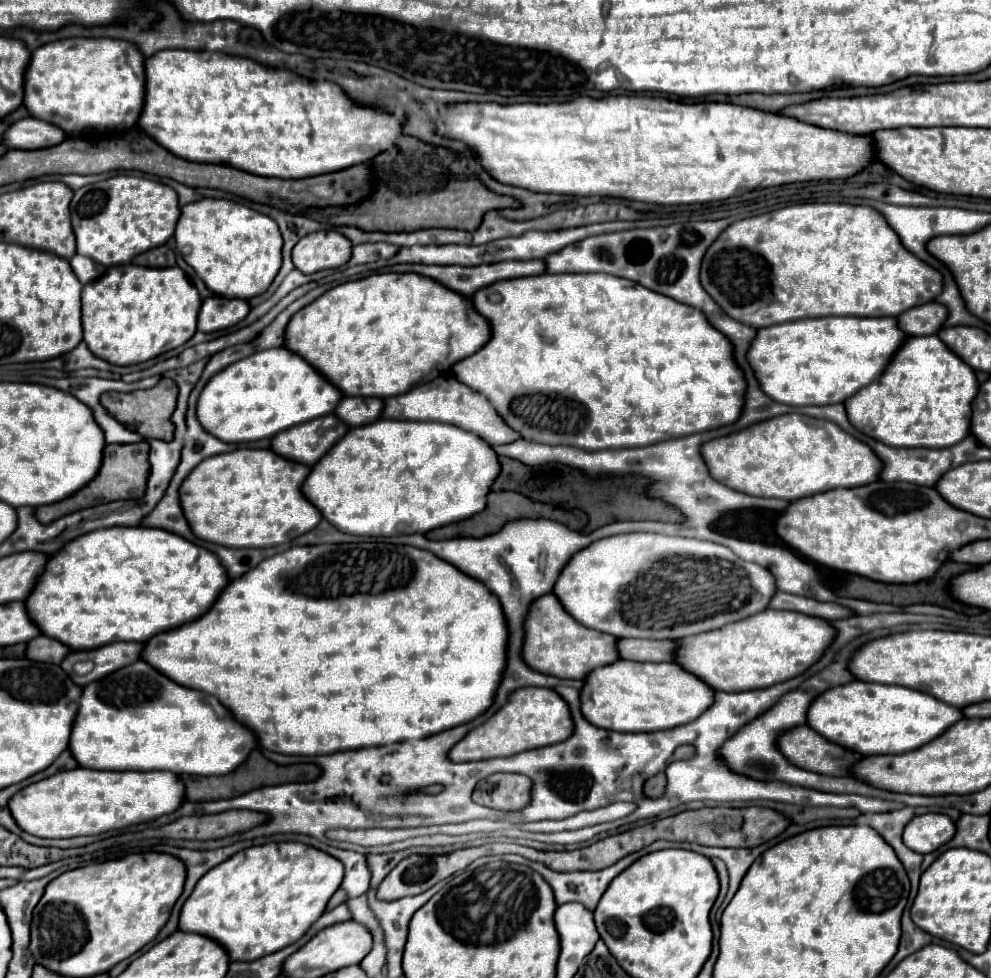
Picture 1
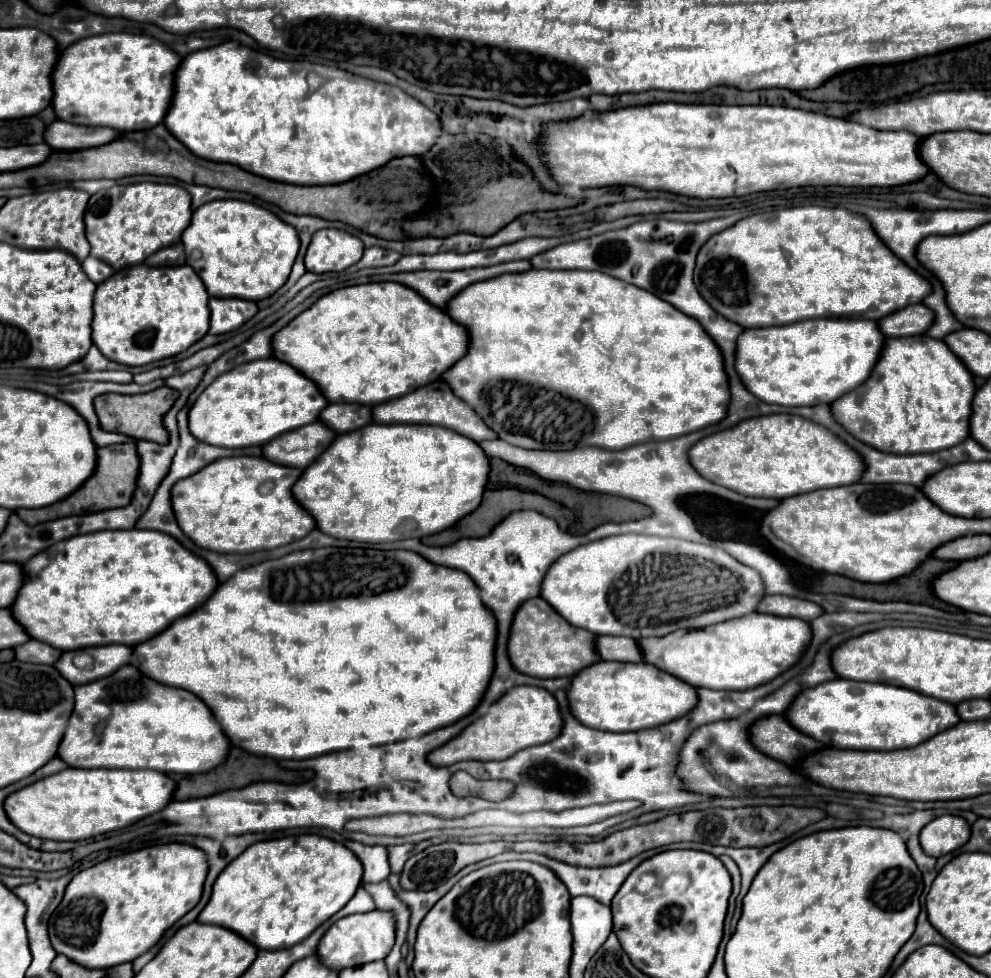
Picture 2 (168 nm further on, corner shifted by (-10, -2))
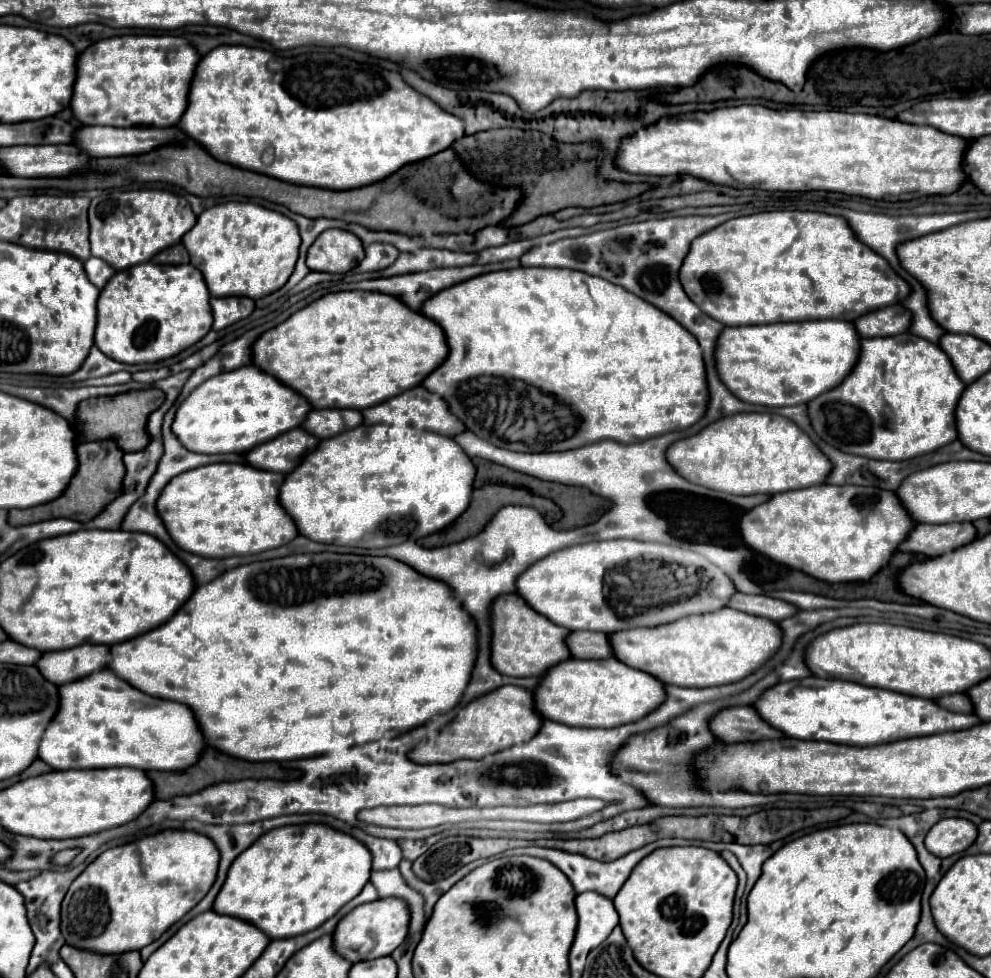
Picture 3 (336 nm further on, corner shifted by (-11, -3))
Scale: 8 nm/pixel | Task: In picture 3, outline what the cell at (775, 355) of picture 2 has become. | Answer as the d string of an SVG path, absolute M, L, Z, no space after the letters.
M838 319L726 327L716 345L716 367L724 385L746 403L800 405L834 389L852 373L860 357L860 339L850 321Z

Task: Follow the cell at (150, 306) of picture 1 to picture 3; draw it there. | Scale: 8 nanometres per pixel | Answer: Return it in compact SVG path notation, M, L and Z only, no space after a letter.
M148 261L118 271L100 291L98 325L94 341L102 353L108 353L108 357L116 357L116 361L124 361L130 365L158 363L198 343L210 331L210 327L212 327L210 293L202 279L202 273L192 265L156 265Z

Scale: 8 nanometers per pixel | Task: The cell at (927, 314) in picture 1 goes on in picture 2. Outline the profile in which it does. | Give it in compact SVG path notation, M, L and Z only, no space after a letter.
M911 304L907 308L901 308L901 312L883 316L881 320L877 320L877 324L879 330L889 338L925 334L933 324L933 312L923 304Z

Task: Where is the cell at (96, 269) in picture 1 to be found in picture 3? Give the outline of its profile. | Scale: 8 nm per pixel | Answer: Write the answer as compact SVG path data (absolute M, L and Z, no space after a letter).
M90 257L90 259L84 263L84 269L86 269L86 273L88 273L88 279L90 279L98 289L102 289L102 287L108 283L108 279L116 273L106 261L96 259L96 257Z

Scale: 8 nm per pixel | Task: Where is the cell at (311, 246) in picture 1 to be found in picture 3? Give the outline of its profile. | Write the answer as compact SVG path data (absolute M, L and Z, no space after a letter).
M344 229L324 231L308 249L306 265L312 271L346 273L364 259L362 241Z

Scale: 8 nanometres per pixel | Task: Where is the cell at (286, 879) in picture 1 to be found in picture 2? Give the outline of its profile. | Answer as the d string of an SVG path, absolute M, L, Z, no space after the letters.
M319 834L283 836L251 844L215 880L209 904L197 920L245 936L261 950L291 948L339 912L361 886L363 866L341 842Z

